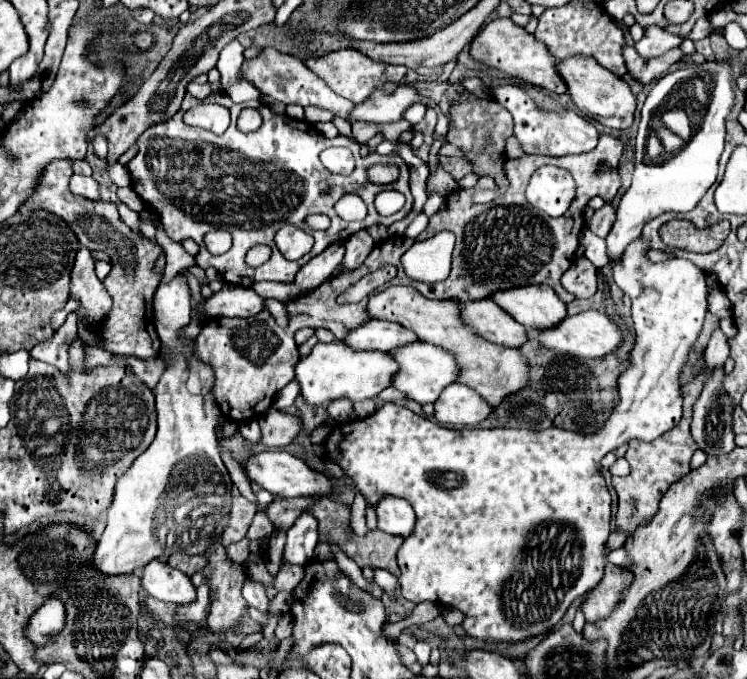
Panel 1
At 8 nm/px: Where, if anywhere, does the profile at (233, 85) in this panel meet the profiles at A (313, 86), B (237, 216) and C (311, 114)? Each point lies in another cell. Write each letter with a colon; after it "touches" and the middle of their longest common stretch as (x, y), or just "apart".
A: touches (250, 80)
B: touches (246, 101)
C: apart

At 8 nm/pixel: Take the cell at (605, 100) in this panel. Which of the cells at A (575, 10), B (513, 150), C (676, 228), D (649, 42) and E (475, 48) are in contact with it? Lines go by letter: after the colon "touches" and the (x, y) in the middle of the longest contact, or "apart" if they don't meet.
A: touches (595, 61)
B: apart
C: apart
D: apart
E: touches (560, 77)

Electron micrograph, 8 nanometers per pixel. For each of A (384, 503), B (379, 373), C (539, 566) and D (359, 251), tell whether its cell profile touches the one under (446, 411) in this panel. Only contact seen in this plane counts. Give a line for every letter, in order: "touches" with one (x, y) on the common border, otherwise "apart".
A: apart
B: apart
C: touches (451, 427)
D: apart

